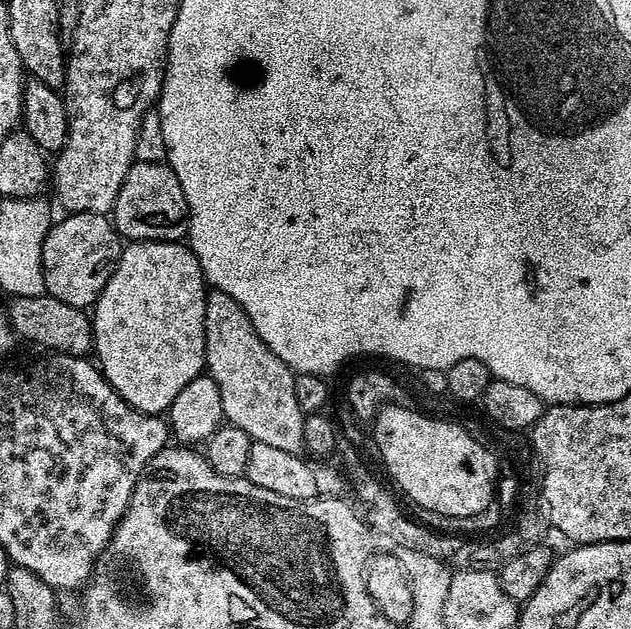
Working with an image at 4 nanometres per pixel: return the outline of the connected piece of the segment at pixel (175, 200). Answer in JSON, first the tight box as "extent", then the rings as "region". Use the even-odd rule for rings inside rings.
{"extent":[111,159,189,242],"region":[[[152,159],[134,160],[117,202],[111,210],[111,220],[122,238],[130,242],[181,241],[189,231],[189,203],[175,171],[167,163]]]}

